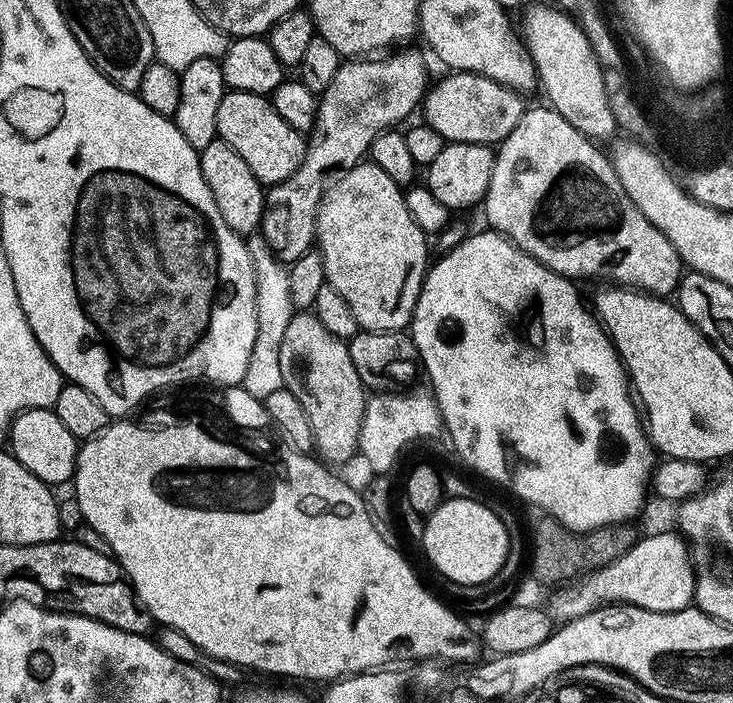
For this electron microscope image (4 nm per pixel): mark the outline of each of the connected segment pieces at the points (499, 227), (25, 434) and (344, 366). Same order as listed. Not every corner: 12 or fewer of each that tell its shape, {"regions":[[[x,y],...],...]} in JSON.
{"regions":[[[550,106],[495,149],[487,227],[560,276],[671,297],[672,243]],[[27,408],[7,447],[49,486],[76,474],[78,441],[51,408]],[[300,310],[283,387],[302,402],[319,459],[360,447],[366,387],[348,344]]]}

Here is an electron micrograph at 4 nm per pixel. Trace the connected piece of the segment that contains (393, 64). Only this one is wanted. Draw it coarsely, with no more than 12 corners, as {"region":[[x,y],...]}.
{"region":[[408,48],[341,63],[303,162],[265,191],[260,234],[313,249],[327,189],[428,88]]}

